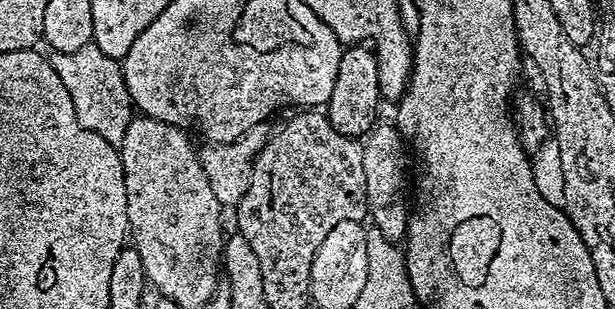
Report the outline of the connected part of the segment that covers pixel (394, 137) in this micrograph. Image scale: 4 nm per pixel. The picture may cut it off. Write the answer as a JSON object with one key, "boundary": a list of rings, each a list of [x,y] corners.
{"boundary":[[[377,125],[372,128],[370,134],[367,136],[366,142],[364,143],[364,164],[366,165],[366,187],[368,189],[368,208],[370,210],[370,219],[373,223],[375,230],[383,233],[387,239],[393,241],[400,241],[409,234],[410,222],[408,223],[408,151],[410,155],[410,147],[406,142],[403,135],[400,134],[399,130],[395,126],[389,125],[389,127],[383,127],[383,125]]]}

